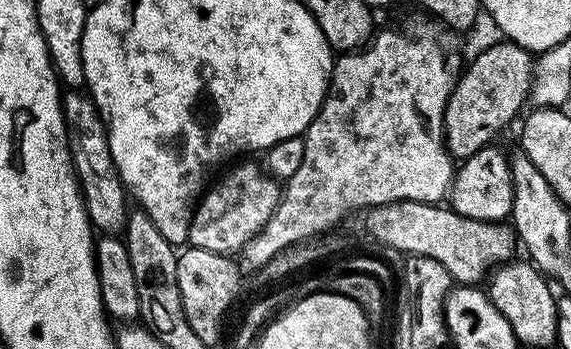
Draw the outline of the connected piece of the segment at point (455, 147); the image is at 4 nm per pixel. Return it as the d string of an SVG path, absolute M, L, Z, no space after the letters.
M502 43L491 44L484 52L477 53L449 94L443 115L443 138L447 141L447 151L456 161L468 160L477 150L488 147L494 141L491 139L501 135L511 119L524 111L523 103L528 103L535 74L532 53L519 44Z

